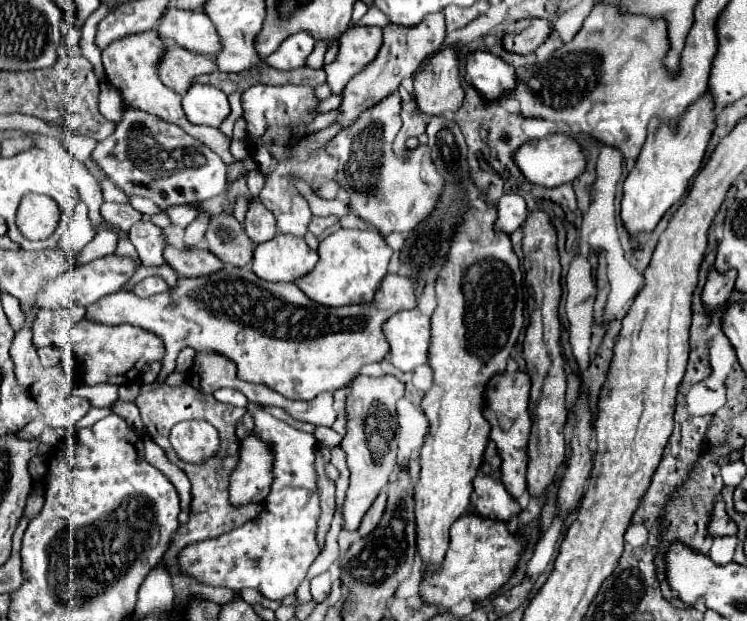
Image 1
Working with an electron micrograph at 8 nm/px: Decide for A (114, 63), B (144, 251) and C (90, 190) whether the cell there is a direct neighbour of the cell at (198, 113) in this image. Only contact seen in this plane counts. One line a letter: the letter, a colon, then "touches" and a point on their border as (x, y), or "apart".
A: touches (191, 121)
B: apart
C: apart

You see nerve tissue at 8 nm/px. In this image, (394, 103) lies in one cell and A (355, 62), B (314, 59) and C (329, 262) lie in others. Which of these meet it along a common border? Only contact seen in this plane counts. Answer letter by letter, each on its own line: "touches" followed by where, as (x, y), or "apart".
A: apart
B: apart
C: touches (377, 230)

